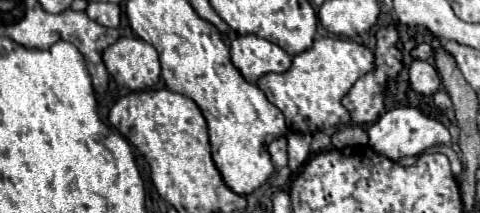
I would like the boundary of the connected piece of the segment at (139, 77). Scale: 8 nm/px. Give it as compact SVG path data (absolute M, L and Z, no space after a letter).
M119 38L103 52L103 62L115 82L129 90L151 90L161 78L157 50L139 38Z

